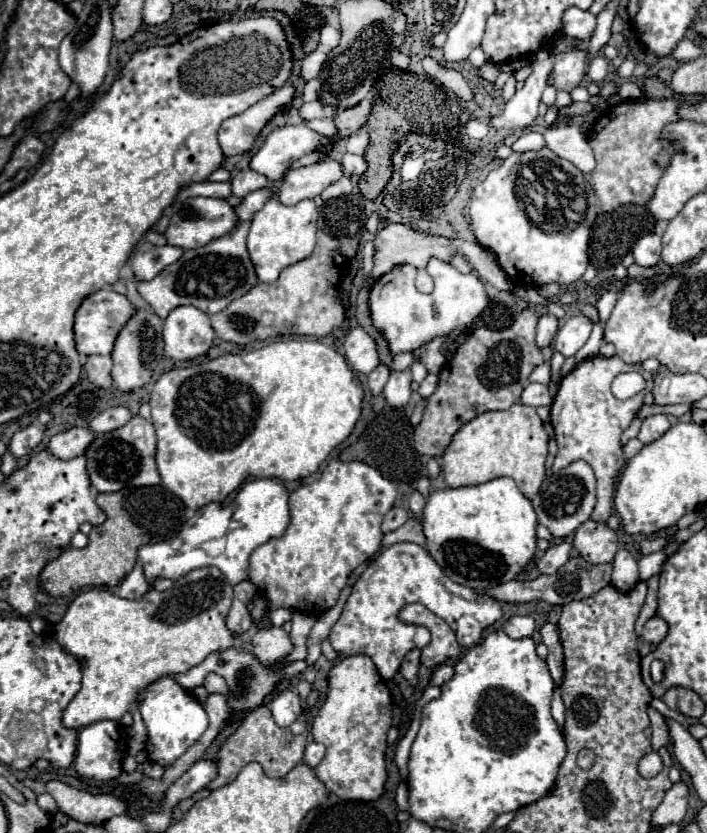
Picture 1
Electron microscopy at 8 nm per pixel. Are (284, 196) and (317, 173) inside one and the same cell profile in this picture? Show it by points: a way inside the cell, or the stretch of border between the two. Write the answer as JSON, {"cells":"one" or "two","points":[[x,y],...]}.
{"cells":"one","points":[[305,191]]}

